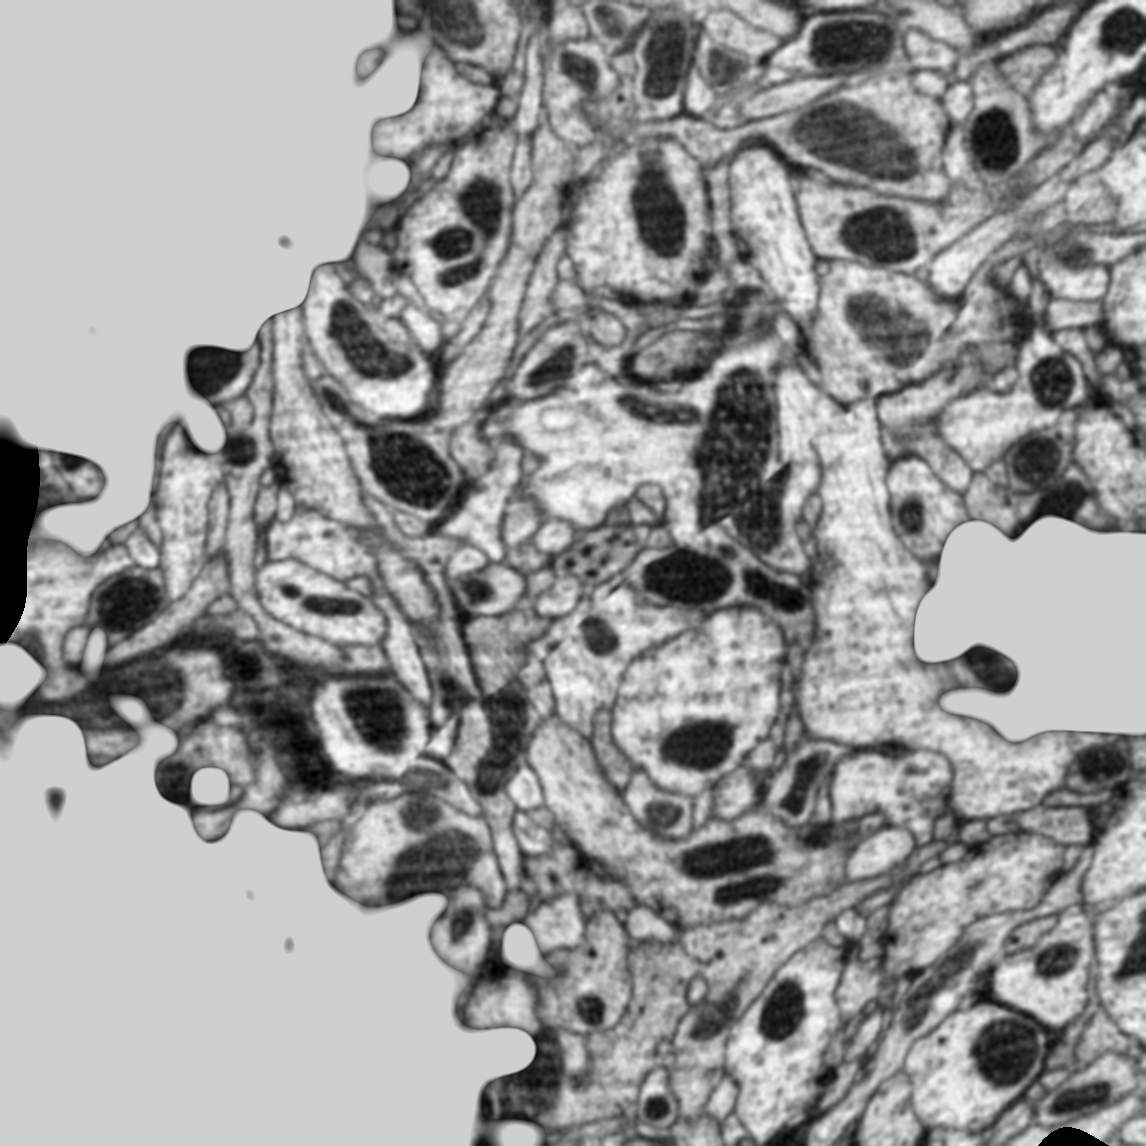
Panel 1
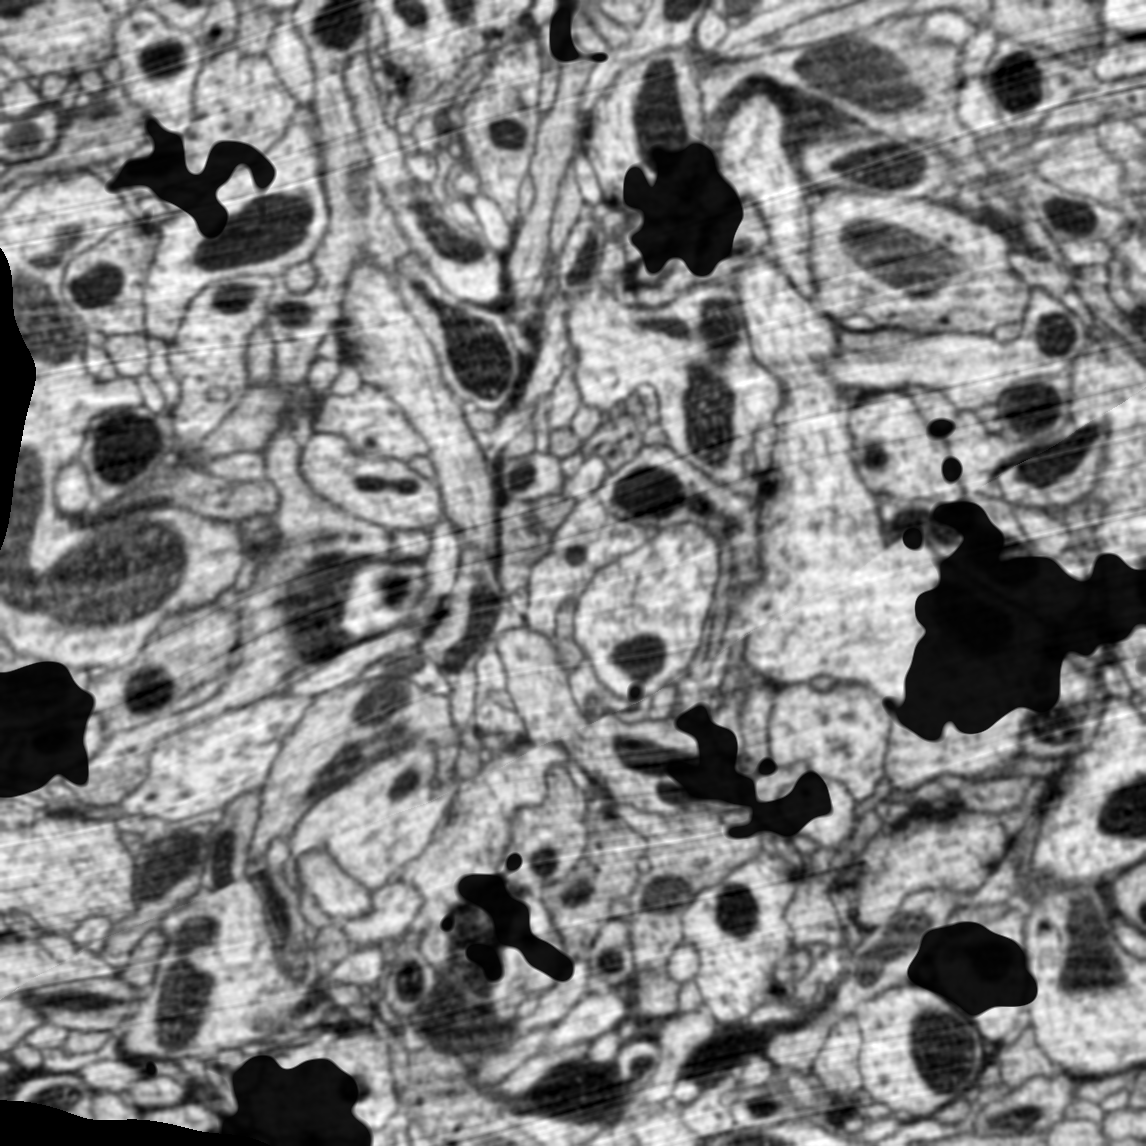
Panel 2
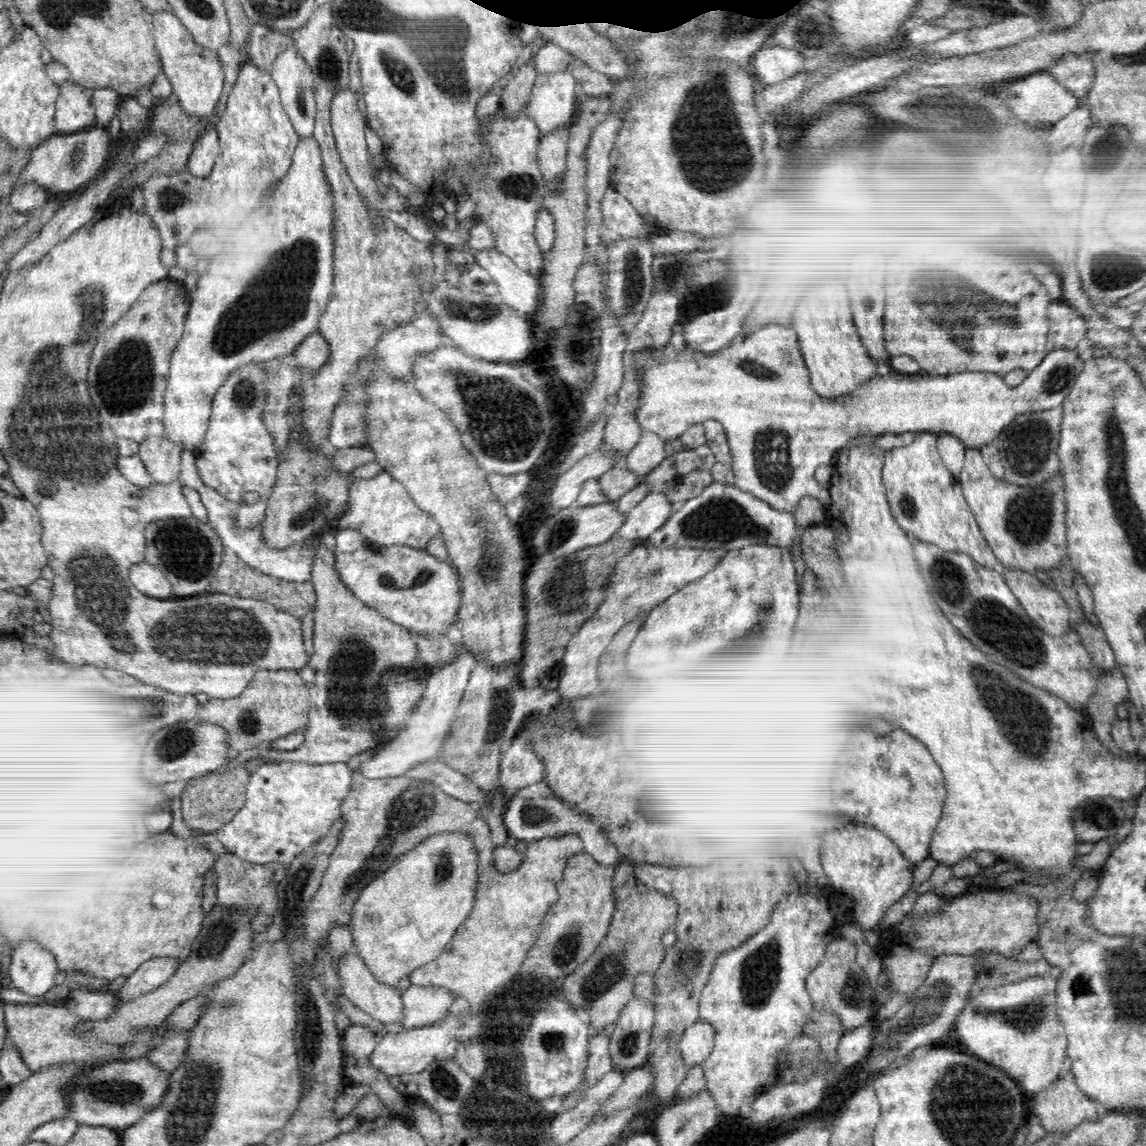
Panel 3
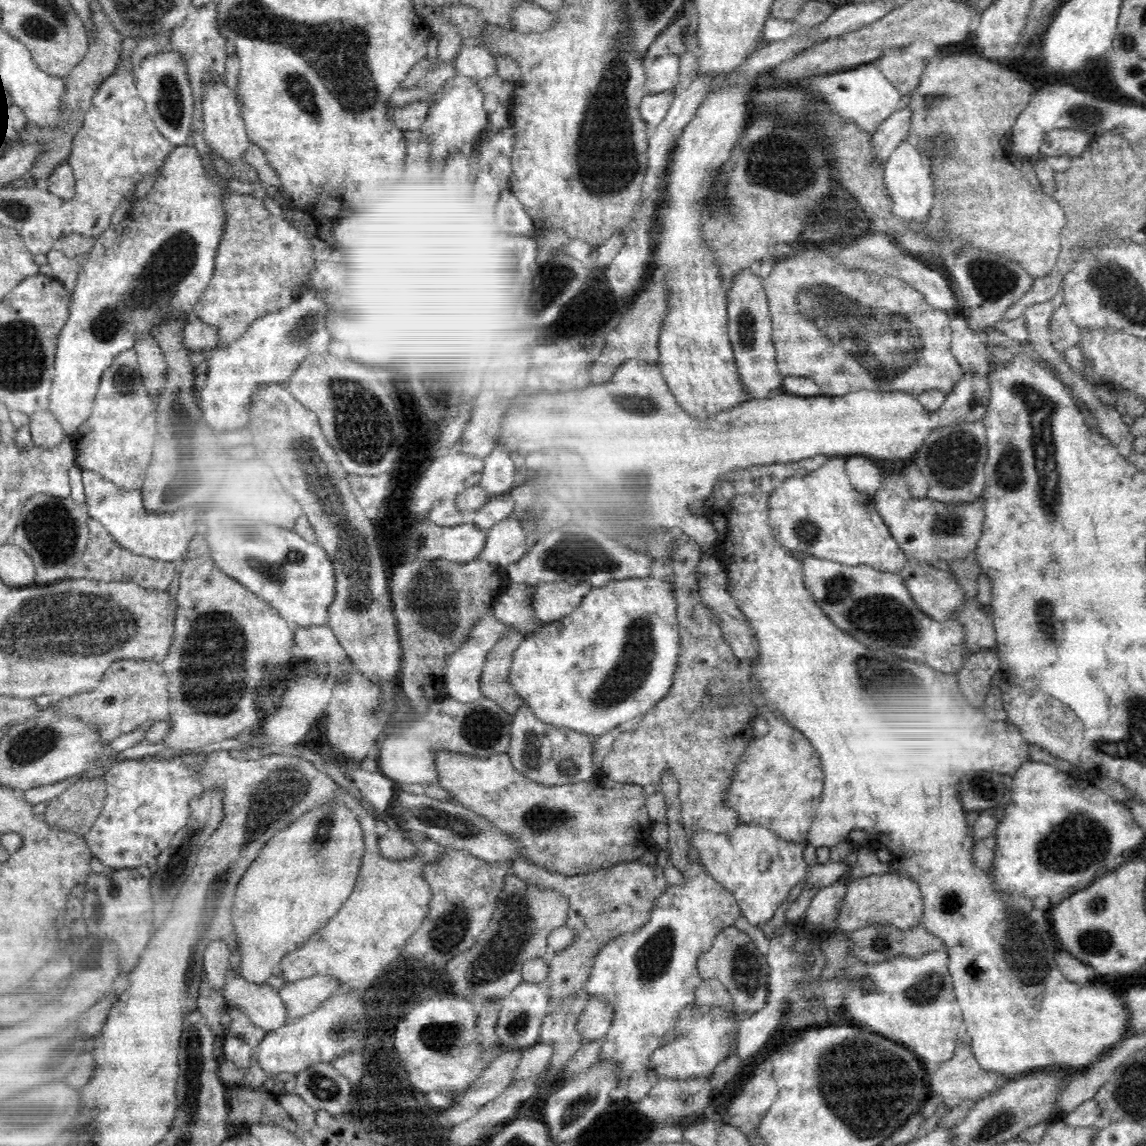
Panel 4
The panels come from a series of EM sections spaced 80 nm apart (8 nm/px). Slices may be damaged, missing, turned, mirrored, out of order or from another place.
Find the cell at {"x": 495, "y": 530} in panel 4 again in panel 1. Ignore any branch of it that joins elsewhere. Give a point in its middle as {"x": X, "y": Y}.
{"x": 563, "y": 596}

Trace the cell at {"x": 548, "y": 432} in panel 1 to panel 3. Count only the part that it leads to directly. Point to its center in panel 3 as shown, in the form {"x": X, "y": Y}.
{"x": 778, "y": 429}

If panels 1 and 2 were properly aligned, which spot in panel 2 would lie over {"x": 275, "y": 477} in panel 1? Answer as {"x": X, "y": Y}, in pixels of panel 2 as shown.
{"x": 336, "y": 348}

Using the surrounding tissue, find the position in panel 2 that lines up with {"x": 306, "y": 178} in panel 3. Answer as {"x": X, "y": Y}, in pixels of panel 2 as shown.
{"x": 304, "y": 132}

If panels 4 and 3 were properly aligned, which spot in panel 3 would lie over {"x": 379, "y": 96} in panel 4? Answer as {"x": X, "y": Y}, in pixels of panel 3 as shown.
{"x": 477, "y": 96}

